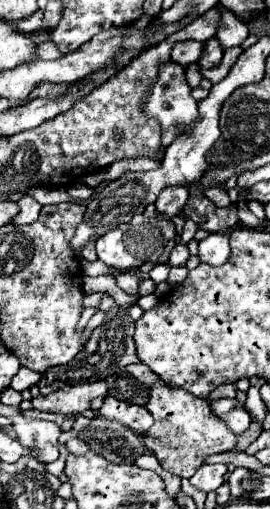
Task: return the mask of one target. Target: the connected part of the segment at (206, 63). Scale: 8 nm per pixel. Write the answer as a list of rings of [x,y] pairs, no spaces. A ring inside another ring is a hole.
[[[215,37],[211,41],[207,41],[205,45],[207,45],[207,49],[203,49],[203,57],[199,59],[199,67],[201,69],[219,67],[221,57],[223,57],[223,49],[219,49],[219,43],[215,41]]]

